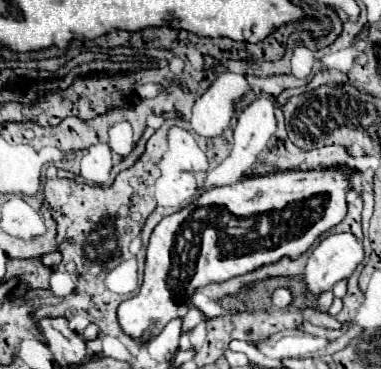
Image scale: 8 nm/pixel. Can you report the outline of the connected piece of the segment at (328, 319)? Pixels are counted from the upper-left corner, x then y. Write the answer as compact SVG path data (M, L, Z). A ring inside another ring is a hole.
M315 309L315 311L309 315L309 321L311 321L313 325L331 327L331 329L339 329L339 327L341 327L341 323L339 323L335 317L331 317L327 311L319 311L319 309Z

